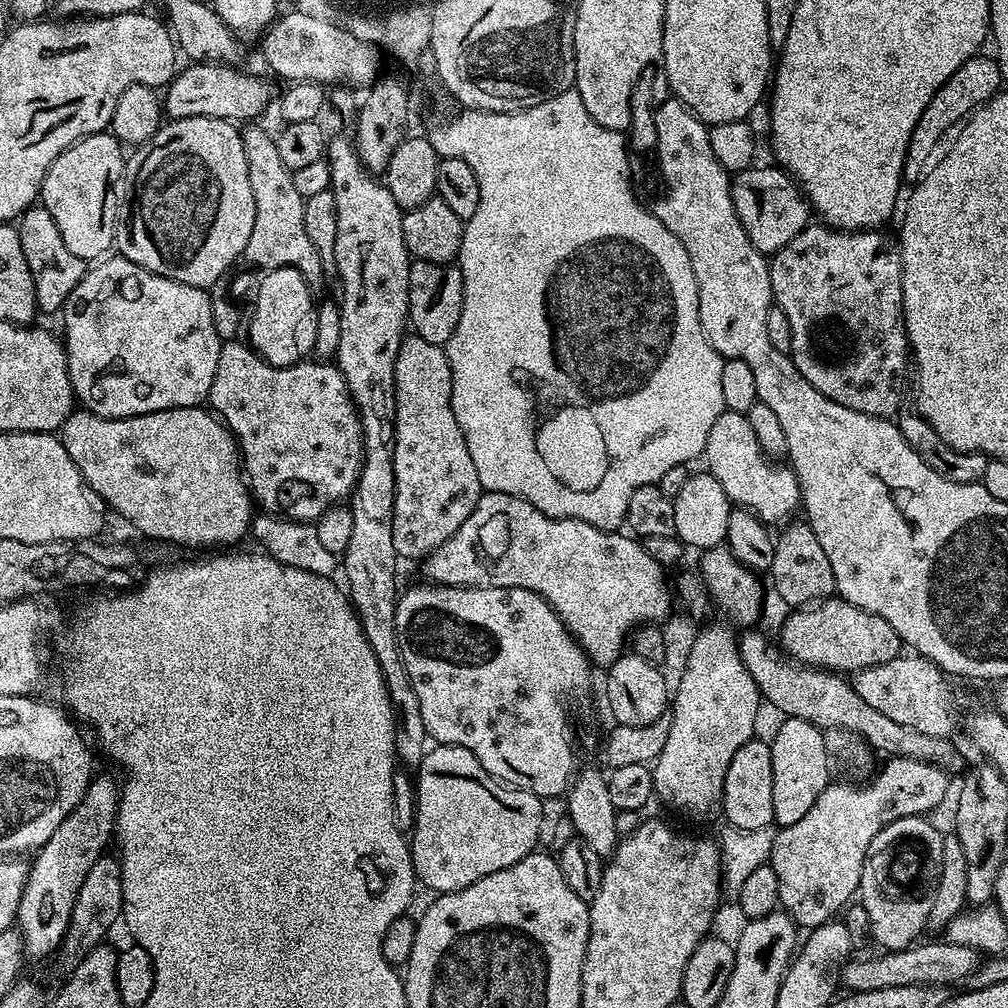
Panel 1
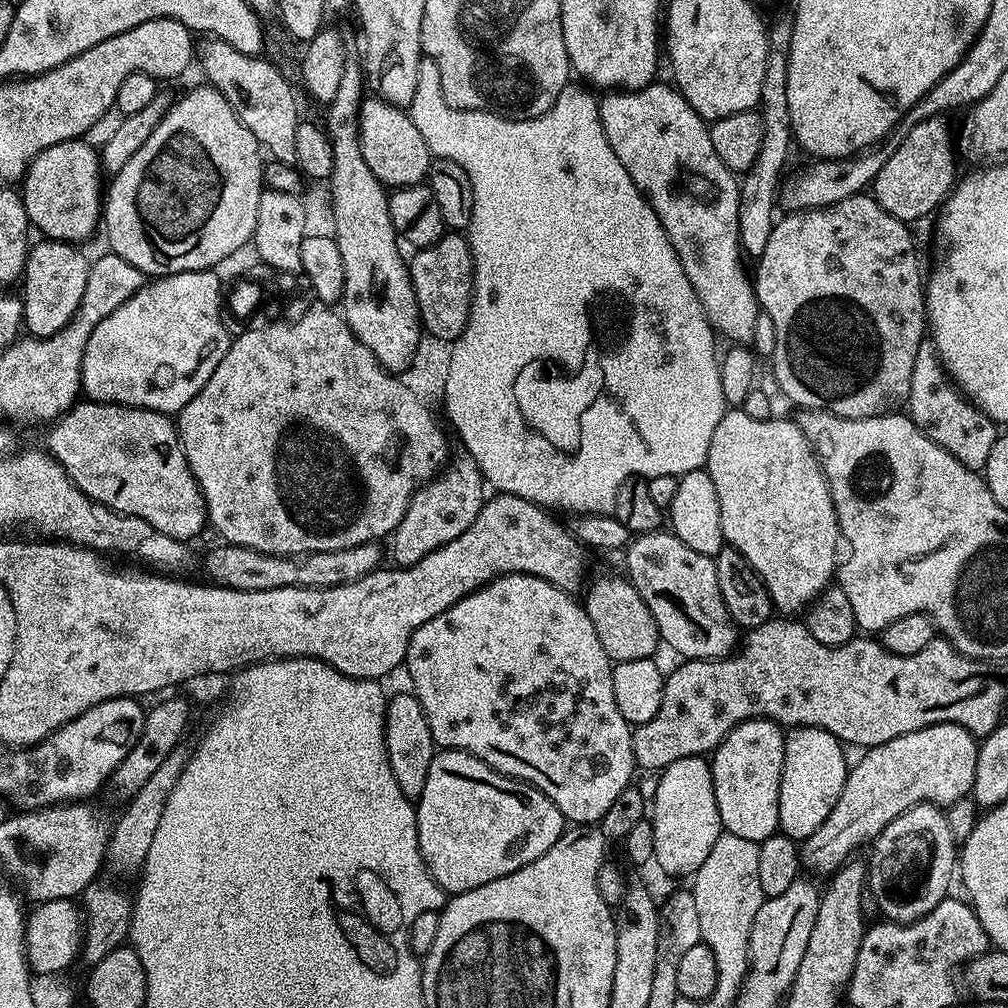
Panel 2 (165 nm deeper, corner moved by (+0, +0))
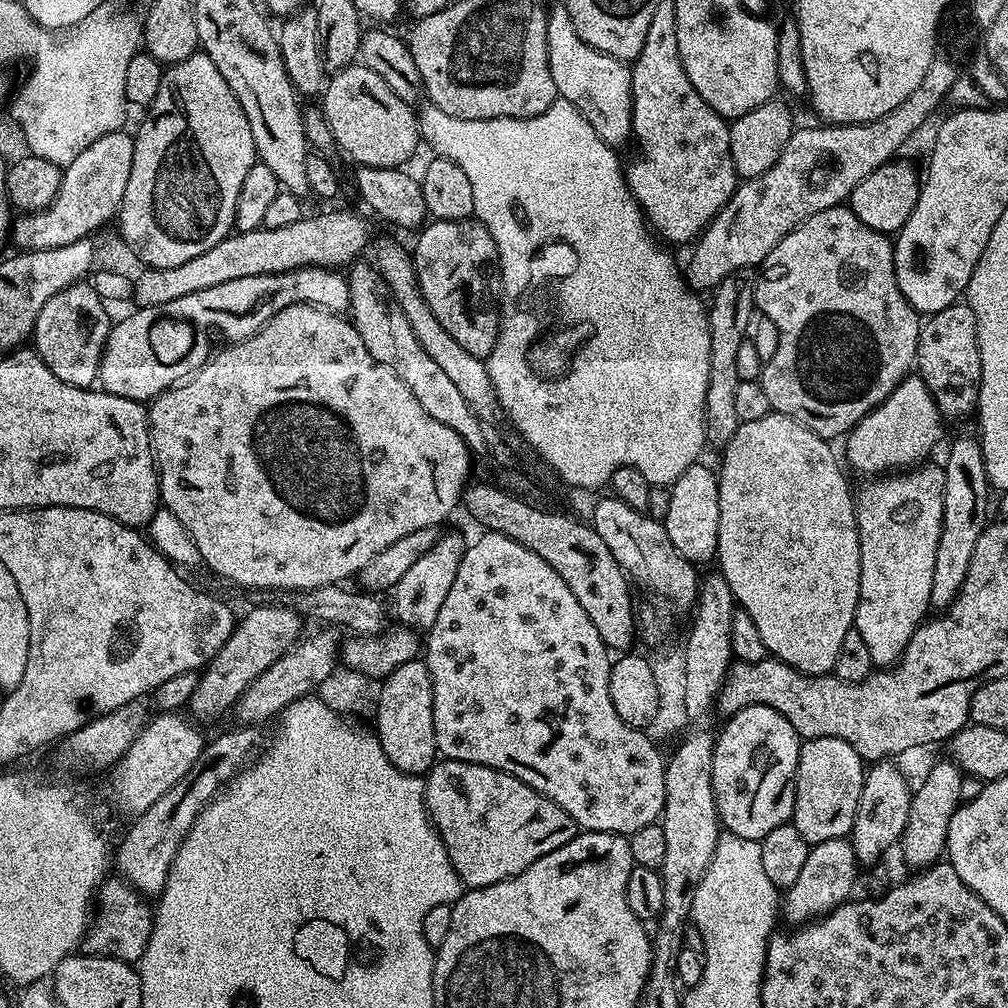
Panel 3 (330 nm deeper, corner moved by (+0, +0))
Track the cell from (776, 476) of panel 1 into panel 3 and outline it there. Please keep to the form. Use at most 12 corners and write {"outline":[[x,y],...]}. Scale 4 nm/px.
{"outline":[[781,412],[718,467],[715,563],[765,653],[827,676],[860,535],[827,439]]}

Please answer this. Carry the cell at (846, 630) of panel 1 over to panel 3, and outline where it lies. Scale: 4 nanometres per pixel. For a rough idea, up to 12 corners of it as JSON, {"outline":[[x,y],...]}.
{"outline":[[954,437],[930,605],[955,602],[990,520],[979,439]]}

